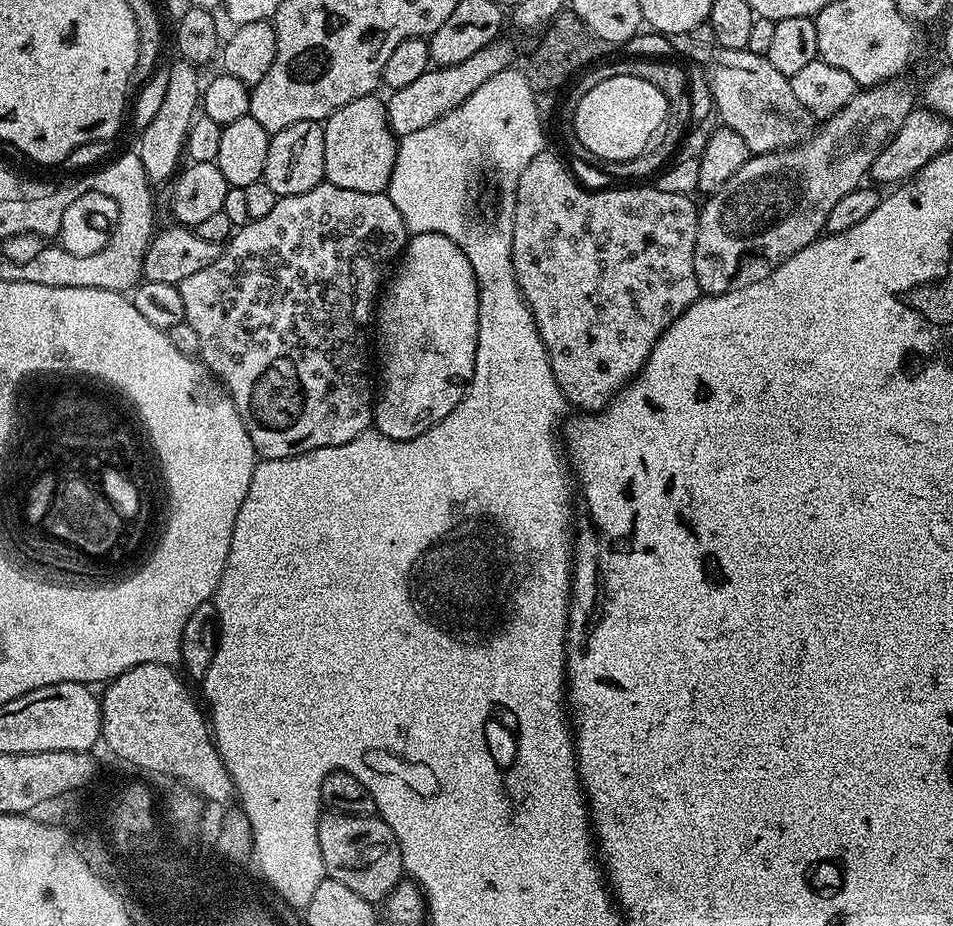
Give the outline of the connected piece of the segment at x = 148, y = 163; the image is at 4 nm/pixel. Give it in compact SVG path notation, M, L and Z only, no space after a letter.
M181 58L174 60L168 68L168 81L164 84L160 105L157 106L152 121L145 126L144 133L140 136L140 148L138 147L142 166L146 170L149 181L156 186L164 183L167 185L177 175L181 167L180 160L182 161L184 153L186 134L198 115L202 95L202 79L200 80L199 74L196 73L199 72L197 65Z

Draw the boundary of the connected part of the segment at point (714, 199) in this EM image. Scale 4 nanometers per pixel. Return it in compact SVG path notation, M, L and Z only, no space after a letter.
M903 79L885 80L882 84L873 84L858 90L854 94L854 98L850 98L850 102L846 102L846 106L842 106L842 110L838 110L833 116L827 117L823 121L824 124L820 129L817 127L815 131L804 137L798 144L793 144L790 148L780 148L776 152L757 152L749 155L748 160L738 166L738 170L734 170L734 174L724 183L717 192L711 193L707 197L705 204L699 205L698 211L698 234L694 242L694 274L698 278L698 286L701 293L717 296L723 292L729 292L735 288L741 288L747 284L758 282L762 278L766 278L766 274L770 274L779 264L786 262L786 258L790 258L794 254L798 254L798 250L802 250L806 246L810 246L810 242L814 242L826 229L826 217L830 214L830 209L842 199L845 194L850 194L850 190L861 187L865 183L866 177L871 173L874 158L878 158L881 150L888 145L890 138L902 126L902 122L906 122L906 118L912 113L914 101L912 101L912 92L903 84Z

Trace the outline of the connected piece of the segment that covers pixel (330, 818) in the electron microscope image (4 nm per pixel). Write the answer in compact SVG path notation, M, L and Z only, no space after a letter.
M323 813L319 822L318 842L327 877L344 884L368 902L378 904L385 901L403 879L401 847L393 830L377 815Z

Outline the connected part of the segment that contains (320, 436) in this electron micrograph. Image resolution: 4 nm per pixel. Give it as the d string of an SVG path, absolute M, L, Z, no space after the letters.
M325 182L314 186L314 190L306 190L306 194L276 199L270 214L257 220L249 220L233 231L230 239L223 245L219 258L210 262L210 266L198 270L198 274L190 274L190 278L182 278L178 287L182 294L182 306L186 306L184 323L194 326L198 333L199 359L224 385L246 426L246 434L250 434L250 442L254 442L257 457L266 460L290 458L326 446L342 446L342 442L358 440L362 433L369 431L374 420L374 388L373 385L372 388L368 385L368 340L364 337L363 328L373 323L374 305L381 295L382 281L390 265L403 253L409 239L410 233L404 225L402 214L398 214L398 206L394 206L394 202L390 202L384 192L346 190L342 186Z

